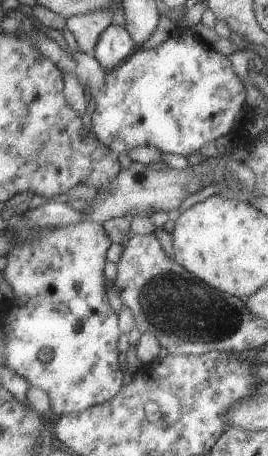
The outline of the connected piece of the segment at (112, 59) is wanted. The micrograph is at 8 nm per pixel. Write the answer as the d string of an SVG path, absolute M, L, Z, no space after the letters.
M111 24L101 33L93 56L106 71L112 71L134 53L135 45L124 26Z

